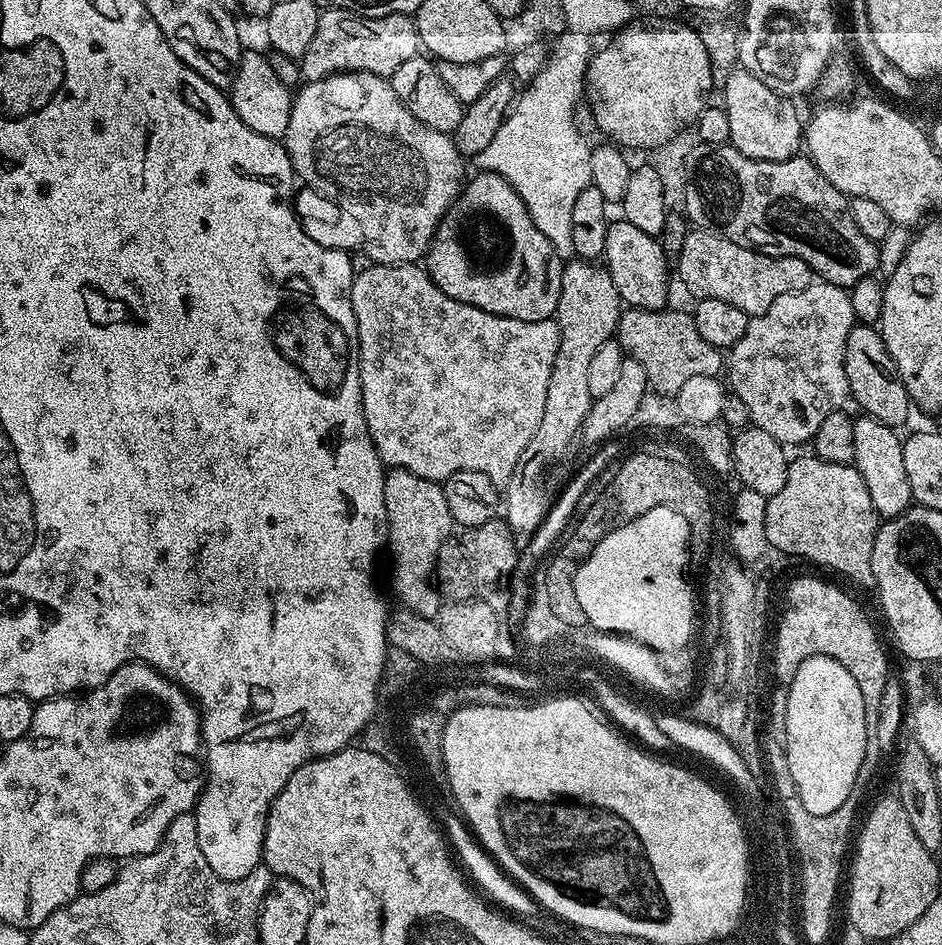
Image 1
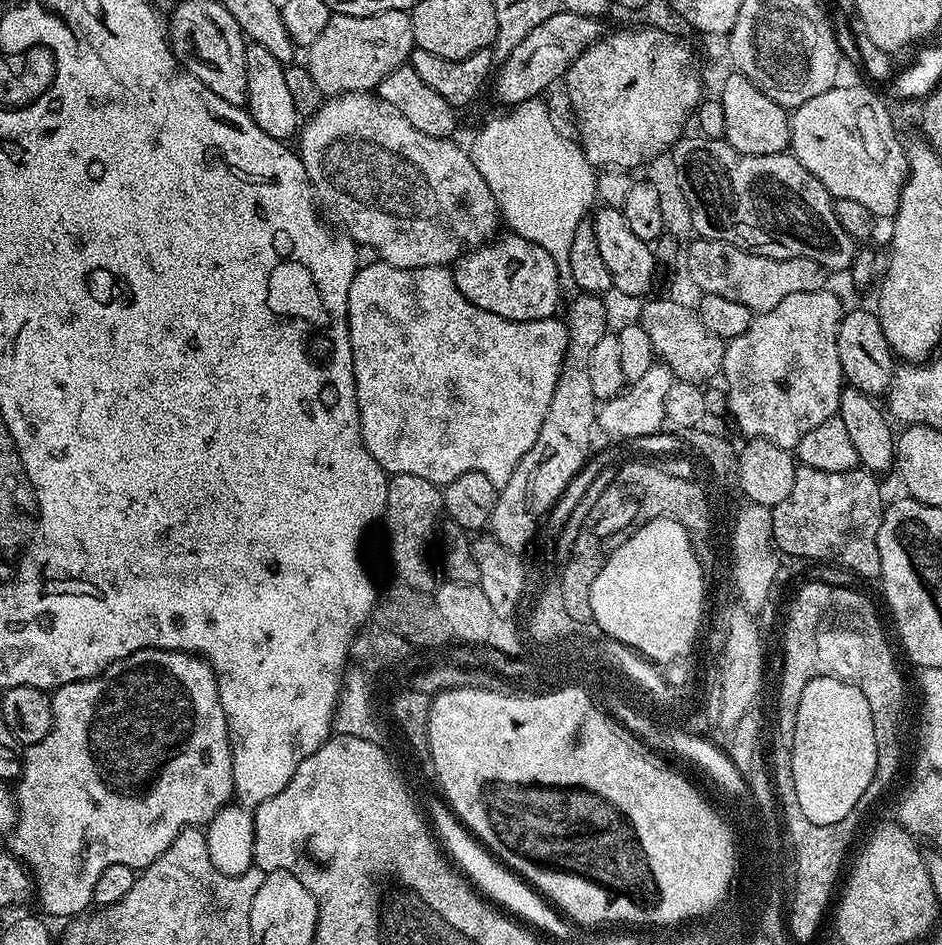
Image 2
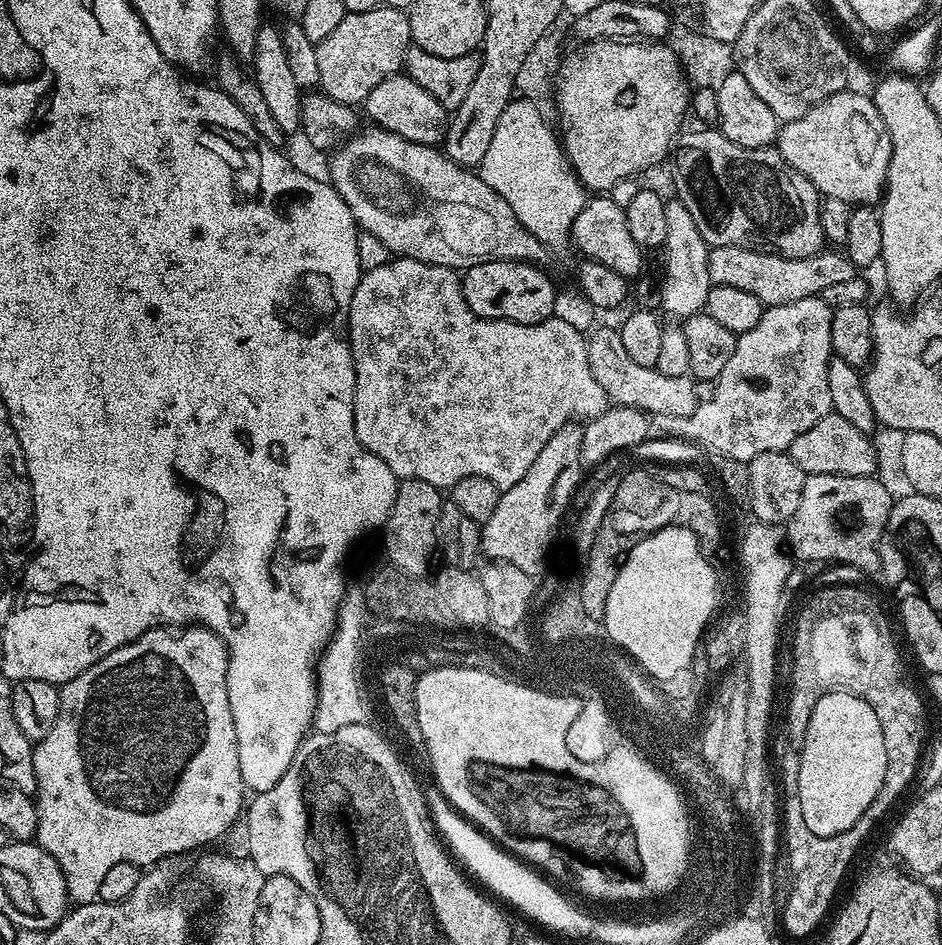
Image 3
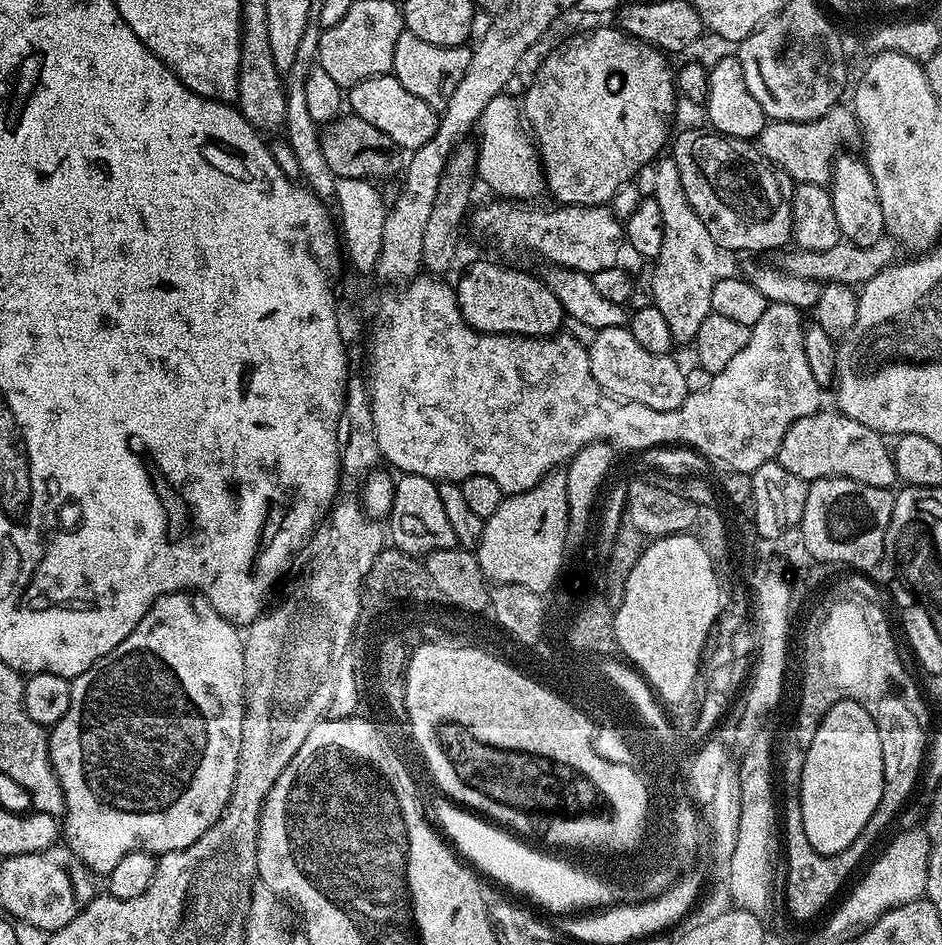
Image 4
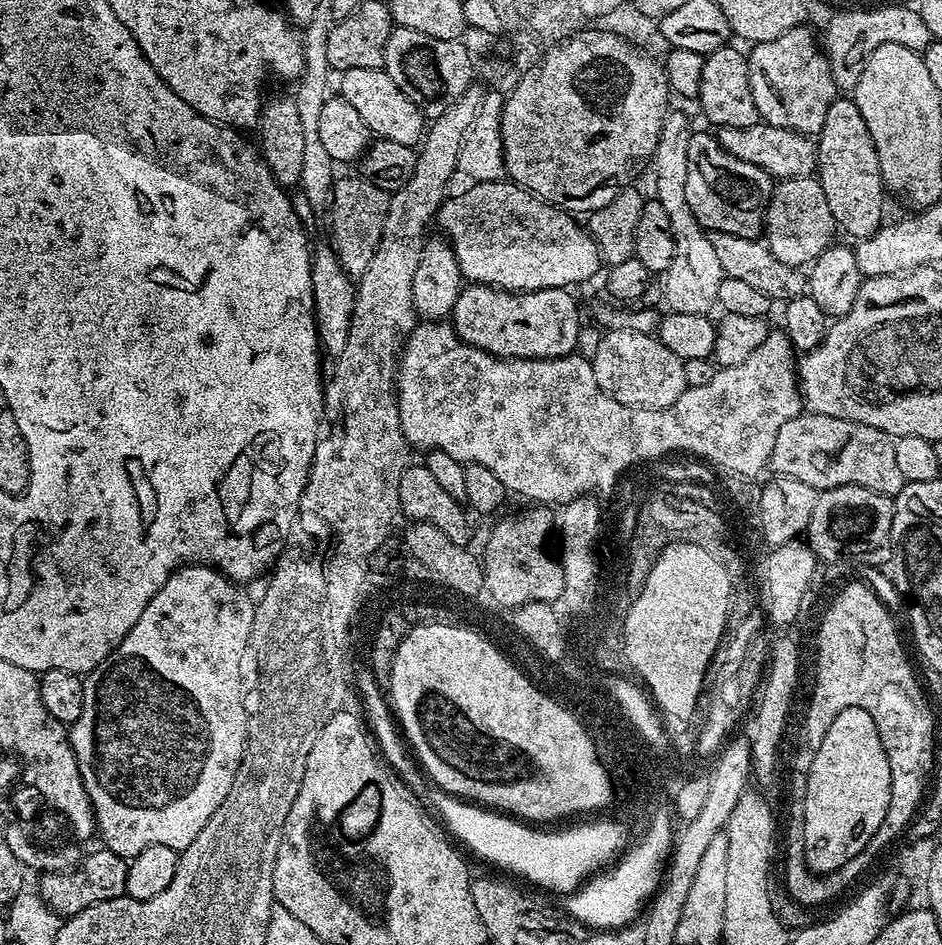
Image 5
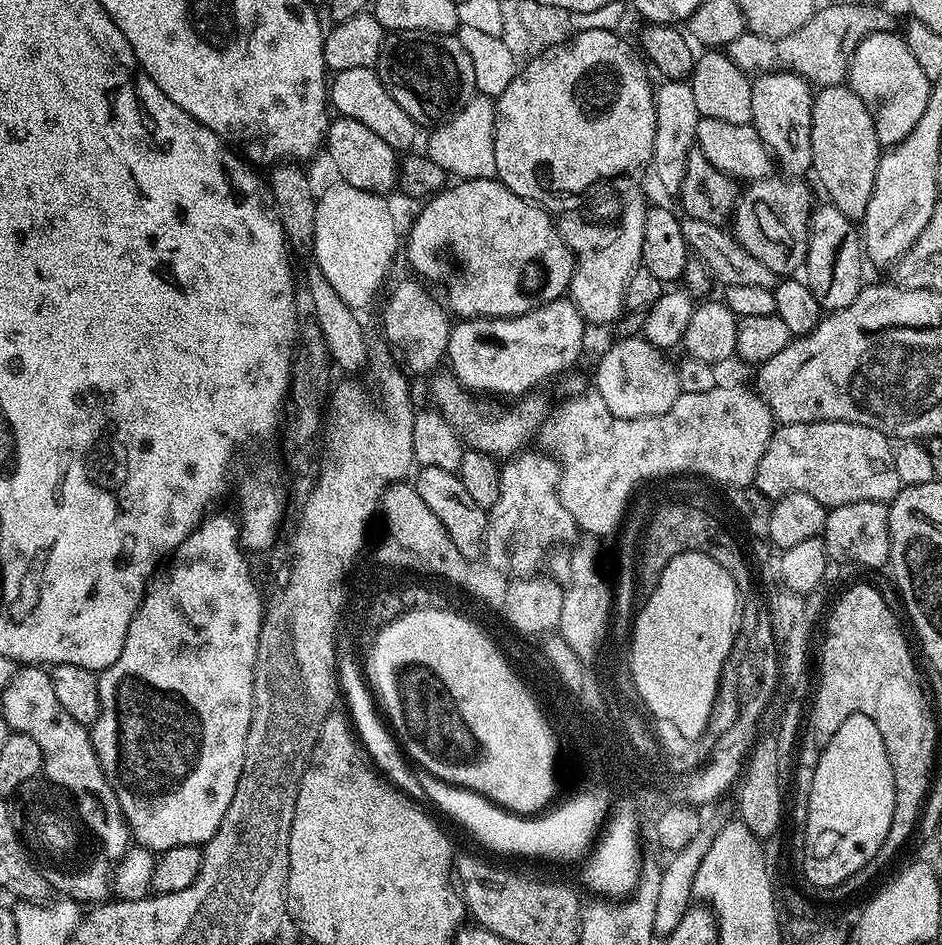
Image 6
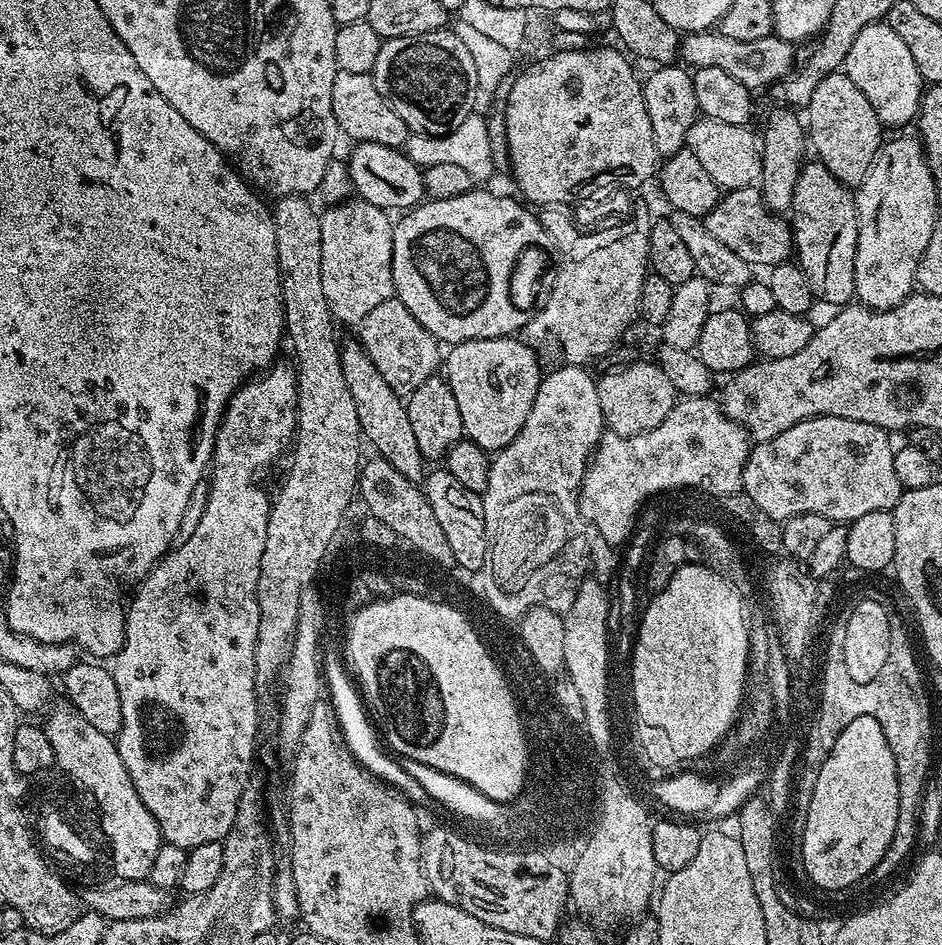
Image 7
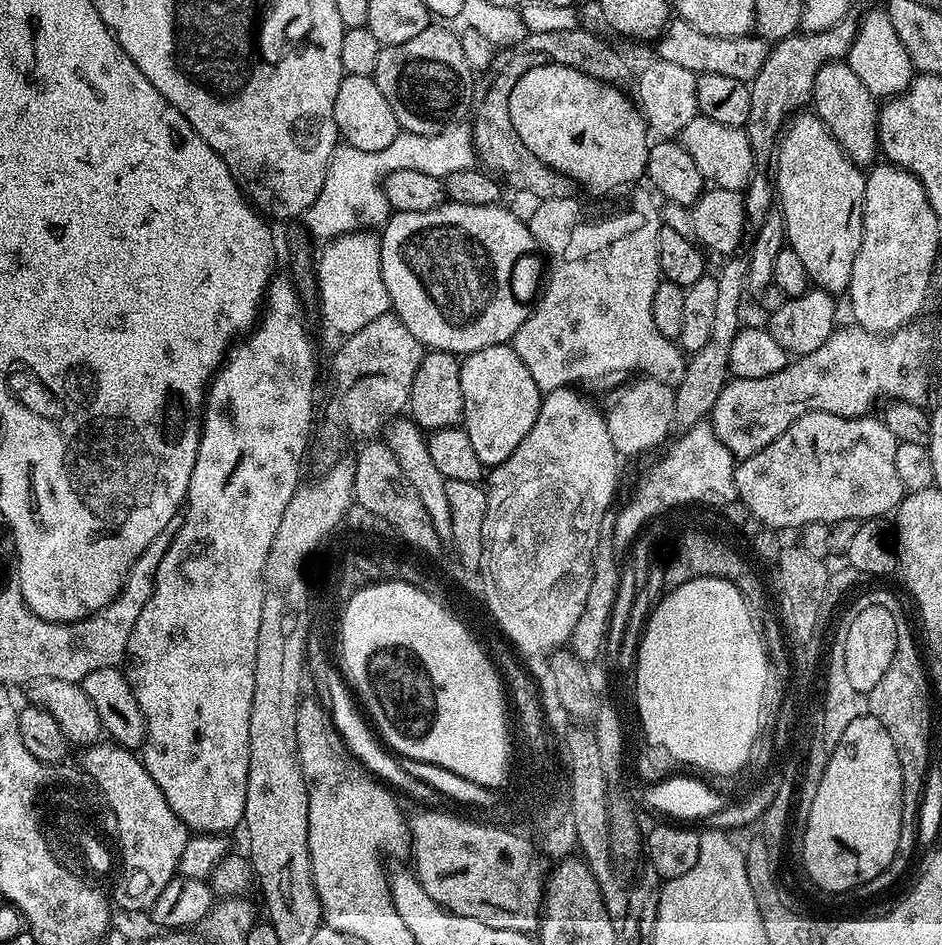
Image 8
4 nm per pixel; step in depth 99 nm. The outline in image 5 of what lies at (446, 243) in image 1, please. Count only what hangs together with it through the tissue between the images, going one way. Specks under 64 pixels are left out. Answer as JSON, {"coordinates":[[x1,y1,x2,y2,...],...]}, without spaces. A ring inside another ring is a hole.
{"coordinates":[[472,282,461,287,458,302,454,302,450,323,465,344,495,356,502,356,505,360,541,360,542,358,570,356,576,352,578,334,582,327,580,308,576,305,572,294,567,288,507,292,505,288,491,288,489,284]]}

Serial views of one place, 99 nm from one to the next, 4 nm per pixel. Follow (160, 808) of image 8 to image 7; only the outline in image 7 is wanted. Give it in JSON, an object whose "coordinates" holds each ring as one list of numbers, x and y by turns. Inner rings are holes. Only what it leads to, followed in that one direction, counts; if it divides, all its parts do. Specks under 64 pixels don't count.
{"coordinates":[[61,702,54,708,47,713,48,721,43,721,42,727,46,738,50,738,50,746,54,746,57,764,88,784,99,797,105,811,104,827,118,846,116,868,121,881,147,881,162,843,160,827,154,814,146,810,142,798,138,798,138,790,134,790,134,782,130,782,130,774,126,774,126,762,122,762,122,754,118,754,115,739,90,726,72,704]]}

